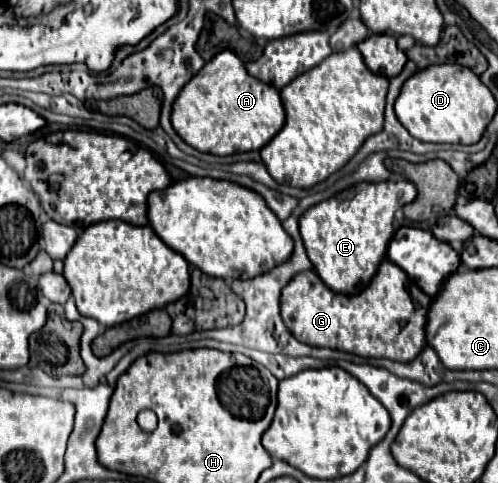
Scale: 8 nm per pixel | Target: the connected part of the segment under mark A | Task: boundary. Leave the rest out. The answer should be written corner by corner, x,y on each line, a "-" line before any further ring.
233,51
219,53
183,87
171,115
171,123
183,141
197,151
213,155
259,151
285,123
285,109
277,87
269,87
251,77

